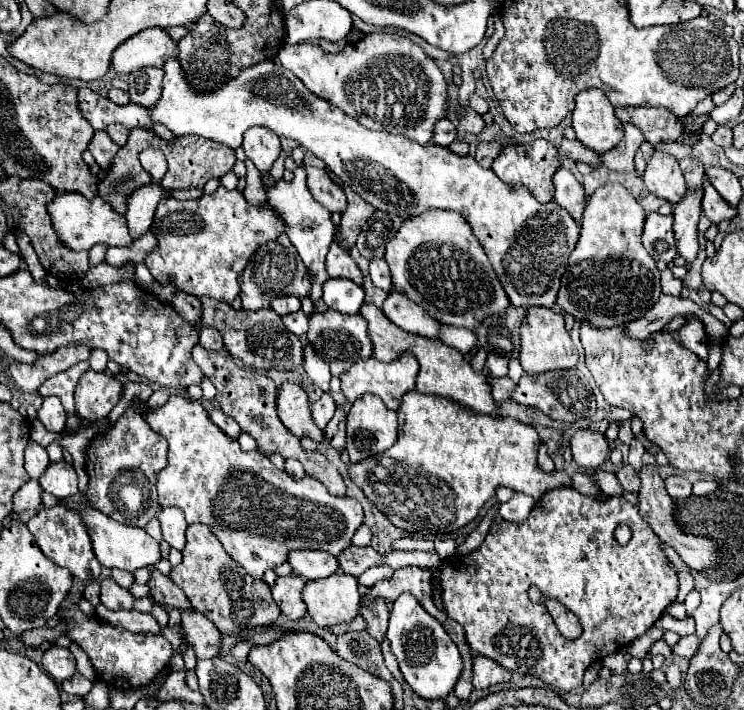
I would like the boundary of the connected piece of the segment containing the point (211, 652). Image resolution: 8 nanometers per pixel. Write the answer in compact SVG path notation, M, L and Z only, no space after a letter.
M184 612L182 626L186 630L186 640L194 646L198 658L210 660L220 654L222 634L214 626L214 622L210 622L206 616L202 616L200 612Z

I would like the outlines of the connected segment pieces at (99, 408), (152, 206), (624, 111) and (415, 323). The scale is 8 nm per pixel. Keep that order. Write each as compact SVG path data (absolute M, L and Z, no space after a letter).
M88 370L80 376L74 398L76 410L88 422L98 422L108 418L112 408L122 400L124 384L114 376L104 372Z
M156 180L149 185L136 189L126 200L126 216L130 218L130 234L134 238L142 236L154 220L154 210L158 208L158 202L162 202L162 198L170 198L172 194L166 192Z
M616 108L616 116L622 122L632 122L638 126L652 146L658 146L662 142L676 142L682 136L682 122L664 108Z
M390 292L388 298L384 300L384 314L386 318L400 326L402 330L410 332L410 334L418 334L424 338L438 338L438 330L440 330L440 322L430 318L430 314L426 314L426 310L422 310L422 306L410 302L402 292Z

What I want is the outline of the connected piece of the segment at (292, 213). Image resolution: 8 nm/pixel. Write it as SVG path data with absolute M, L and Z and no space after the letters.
M300 164L294 170L292 182L286 182L284 178L280 178L276 184L270 184L270 174L260 174L260 180L266 186L266 198L268 198L270 206L274 210L278 210L286 222L286 234L288 234L292 246L298 250L306 268L312 274L316 274L316 282L314 282L312 292L310 292L310 300L312 300L312 304L318 304L318 300L322 298L323 284L329 278L325 269L325 259L328 250L330 250L328 244L334 240L334 232L336 232L336 226L332 222L332 214L322 204L318 204L314 200L314 196L310 194L310 190L306 186L304 164Z

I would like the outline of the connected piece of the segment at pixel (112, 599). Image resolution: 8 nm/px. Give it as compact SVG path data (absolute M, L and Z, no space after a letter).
M104 578L104 580L102 580L100 600L102 600L102 604L104 604L108 610L132 608L132 610L148 612L148 610L144 608L144 602L148 602L148 600L138 600L138 598L134 598L128 590L120 588L112 578Z

